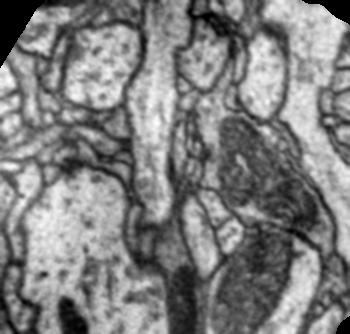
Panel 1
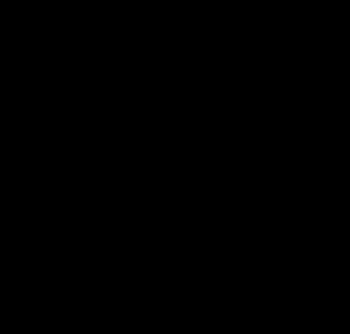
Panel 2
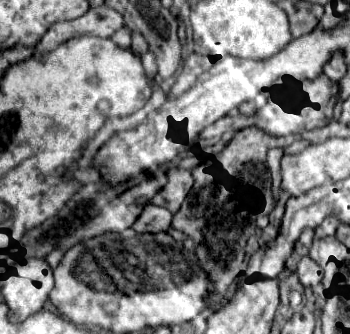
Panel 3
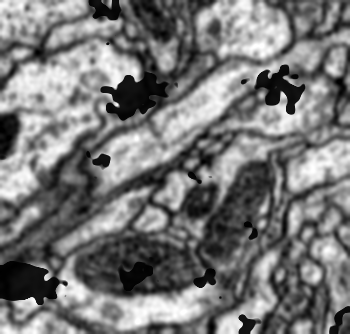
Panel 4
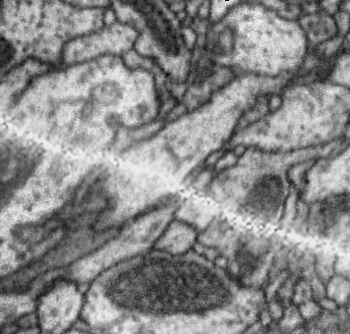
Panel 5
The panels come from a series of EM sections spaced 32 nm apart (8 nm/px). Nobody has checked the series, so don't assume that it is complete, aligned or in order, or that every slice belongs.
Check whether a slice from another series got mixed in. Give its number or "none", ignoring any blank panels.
none

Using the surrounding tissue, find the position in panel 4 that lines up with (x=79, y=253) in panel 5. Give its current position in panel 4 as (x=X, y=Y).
(x=53, y=232)

